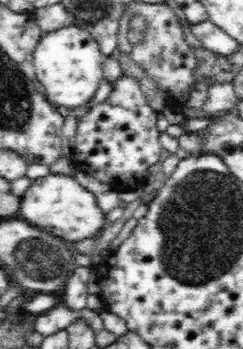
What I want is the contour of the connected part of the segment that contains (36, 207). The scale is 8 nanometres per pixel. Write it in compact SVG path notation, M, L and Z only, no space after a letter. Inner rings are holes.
M51 171L44 176L30 179L28 188L24 190L22 196L19 196L16 214L29 223L65 238L69 242L89 237L98 227L107 222L95 203L94 195L75 177Z

